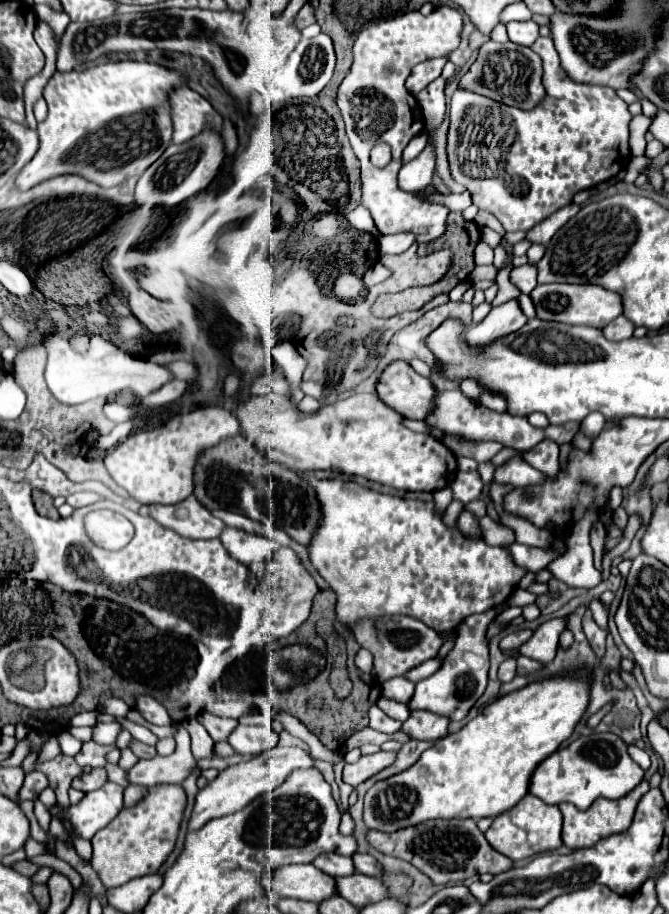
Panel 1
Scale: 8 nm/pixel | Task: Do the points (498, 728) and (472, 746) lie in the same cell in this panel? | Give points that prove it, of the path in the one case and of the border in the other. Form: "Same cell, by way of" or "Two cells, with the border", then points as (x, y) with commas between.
Same cell, by way of (496, 736)

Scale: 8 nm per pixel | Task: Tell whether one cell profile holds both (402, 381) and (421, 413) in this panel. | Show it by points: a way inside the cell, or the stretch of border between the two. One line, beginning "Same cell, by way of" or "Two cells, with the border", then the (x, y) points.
Same cell, by way of (411, 398)

